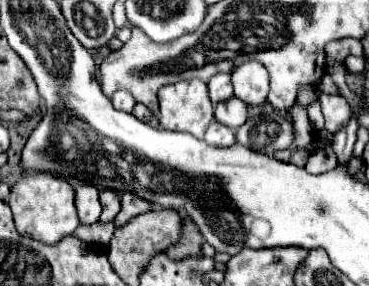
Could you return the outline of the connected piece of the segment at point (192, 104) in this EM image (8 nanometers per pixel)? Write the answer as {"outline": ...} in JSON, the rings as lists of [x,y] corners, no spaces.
{"outline":[[[201,79],[177,81],[159,89],[159,123],[169,131],[185,131],[203,139],[213,119],[207,85]]]}

